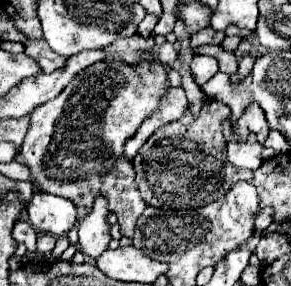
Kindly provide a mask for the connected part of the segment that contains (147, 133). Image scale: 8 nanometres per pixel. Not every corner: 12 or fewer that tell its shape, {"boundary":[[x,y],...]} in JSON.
{"boundary":[[166,88],[158,108],[124,144],[132,160],[138,148],[188,106],[182,88]]}

